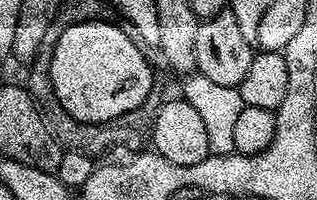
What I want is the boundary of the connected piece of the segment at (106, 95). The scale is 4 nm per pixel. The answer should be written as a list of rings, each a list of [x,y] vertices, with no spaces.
[[[98,19],[69,26],[56,41],[51,65],[53,91],[62,107],[86,125],[115,120],[141,105],[150,93],[153,67],[138,49],[136,38],[124,29]]]

